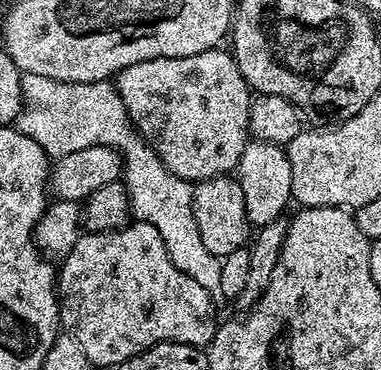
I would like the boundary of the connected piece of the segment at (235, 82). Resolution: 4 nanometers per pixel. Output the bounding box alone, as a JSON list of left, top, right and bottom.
[117,48,253,183]

